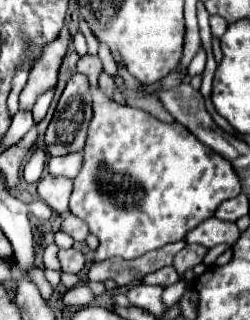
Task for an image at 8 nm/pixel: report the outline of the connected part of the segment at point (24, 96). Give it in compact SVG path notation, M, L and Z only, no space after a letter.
M63 28L63 32L51 44L45 46L41 60L29 72L29 80L27 80L27 84L25 84L25 88L21 92L21 98L19 98L19 108L21 110L31 112L37 98L57 84L59 66L61 66L61 60L65 56L65 52L67 52L69 38L71 38L69 30Z

